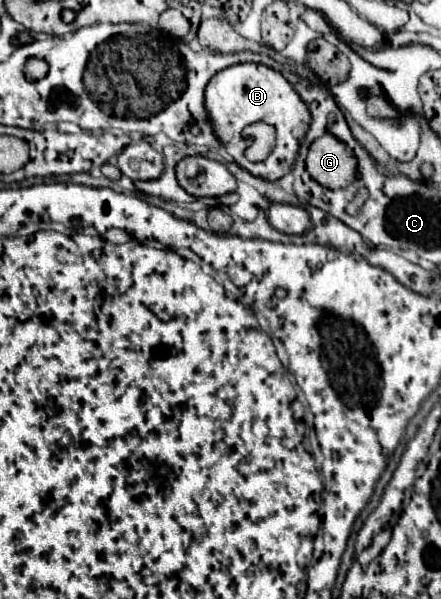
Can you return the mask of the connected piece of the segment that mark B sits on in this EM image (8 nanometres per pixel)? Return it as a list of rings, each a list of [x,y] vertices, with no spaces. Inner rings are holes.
[[[237,64],[217,72],[205,88],[205,108],[209,114],[209,122],[213,126],[215,136],[223,144],[223,148],[233,156],[233,160],[251,172],[253,176],[265,180],[279,180],[287,172],[291,172],[295,164],[295,156],[299,152],[299,142],[309,128],[309,110],[293,86],[275,70],[263,64]],[[255,122],[267,122],[275,128],[277,138],[271,154],[263,162],[249,162],[245,158],[247,138],[241,136],[241,130]]]

